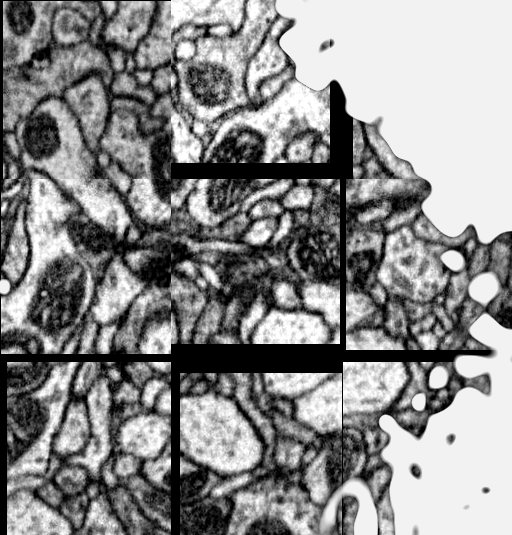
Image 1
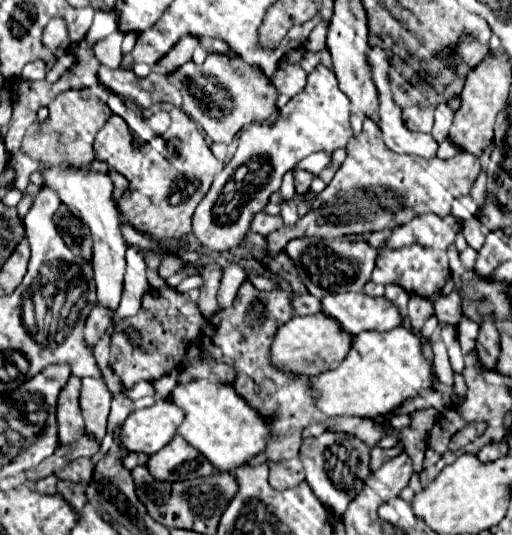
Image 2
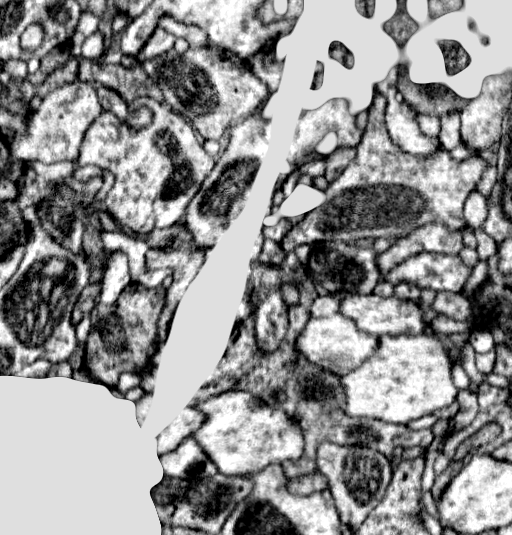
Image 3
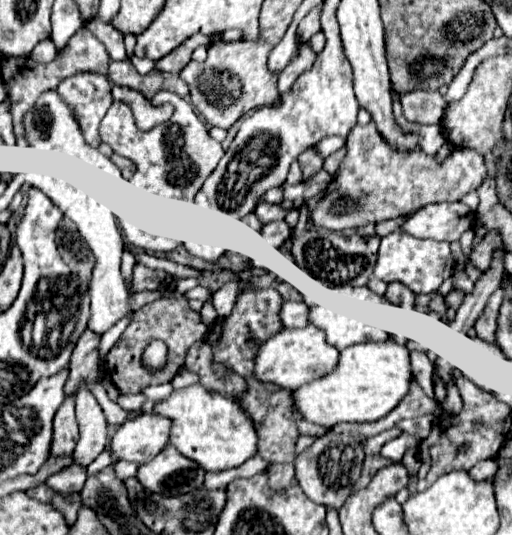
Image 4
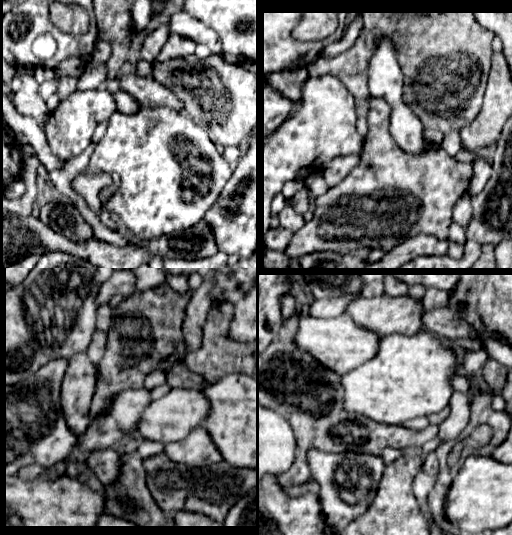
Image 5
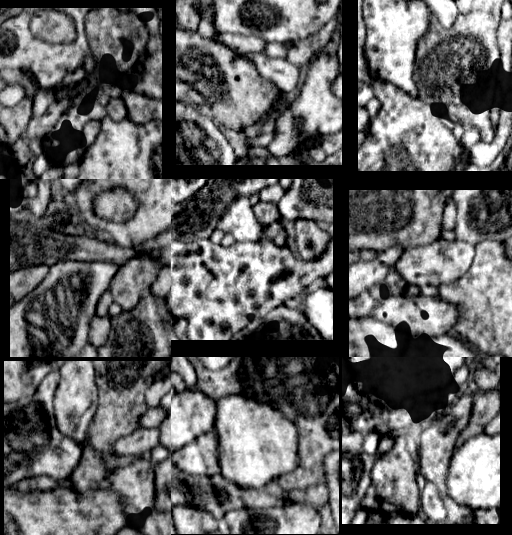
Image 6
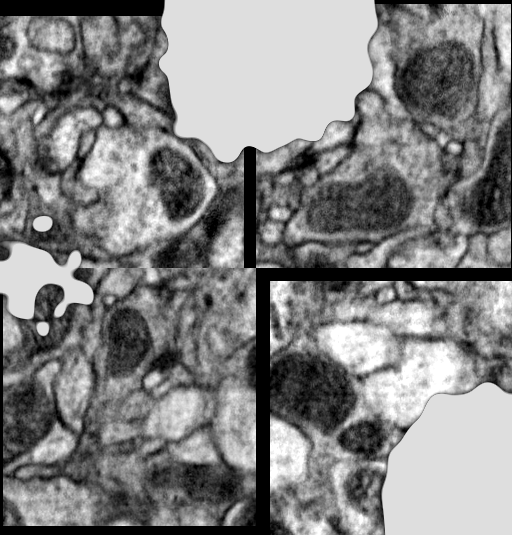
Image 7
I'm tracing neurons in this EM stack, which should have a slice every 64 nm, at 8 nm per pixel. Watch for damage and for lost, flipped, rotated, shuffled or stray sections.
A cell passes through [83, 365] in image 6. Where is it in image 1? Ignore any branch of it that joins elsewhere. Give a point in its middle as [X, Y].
[70, 440]

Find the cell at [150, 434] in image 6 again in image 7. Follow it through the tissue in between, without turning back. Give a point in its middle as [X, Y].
[115, 432]

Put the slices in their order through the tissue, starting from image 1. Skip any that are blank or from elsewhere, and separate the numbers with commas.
1, 4, 2, 3, 5, 7, 6

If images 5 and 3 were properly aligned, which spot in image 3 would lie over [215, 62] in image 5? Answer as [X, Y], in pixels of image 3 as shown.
[195, 54]

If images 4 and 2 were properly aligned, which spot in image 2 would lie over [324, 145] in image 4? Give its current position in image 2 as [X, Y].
[320, 158]

